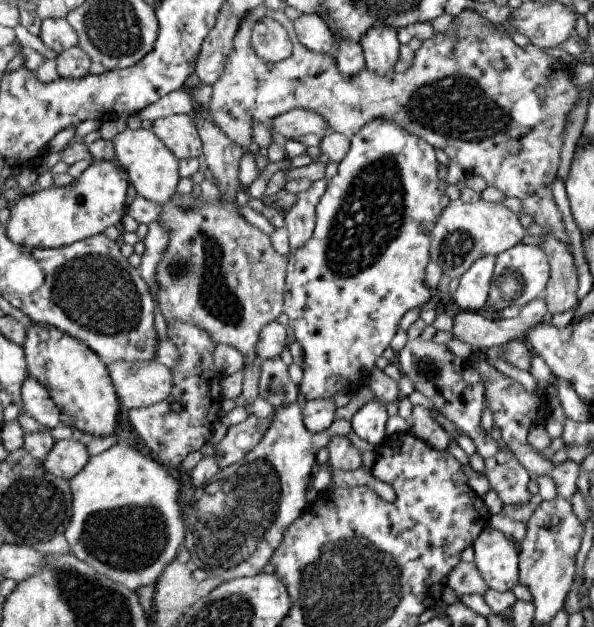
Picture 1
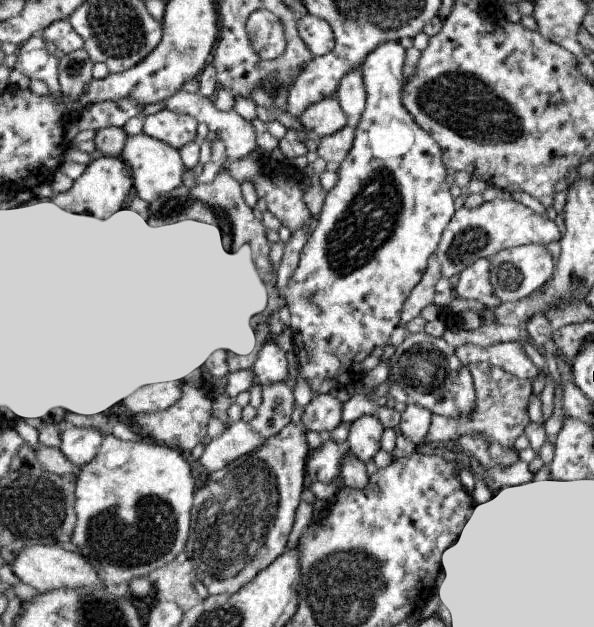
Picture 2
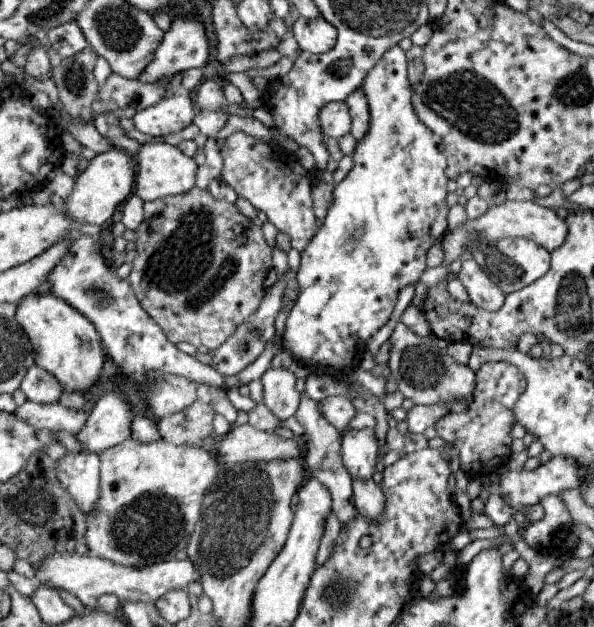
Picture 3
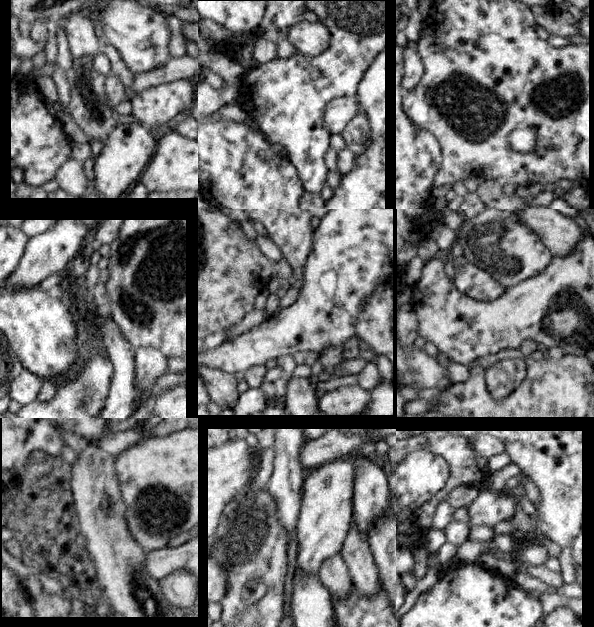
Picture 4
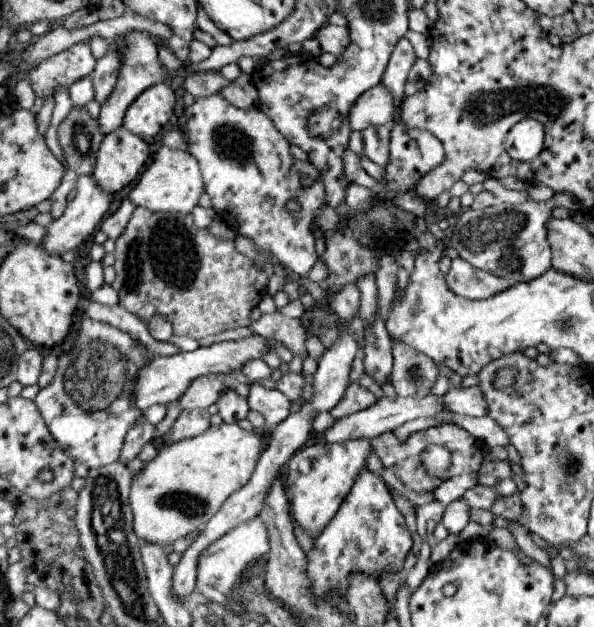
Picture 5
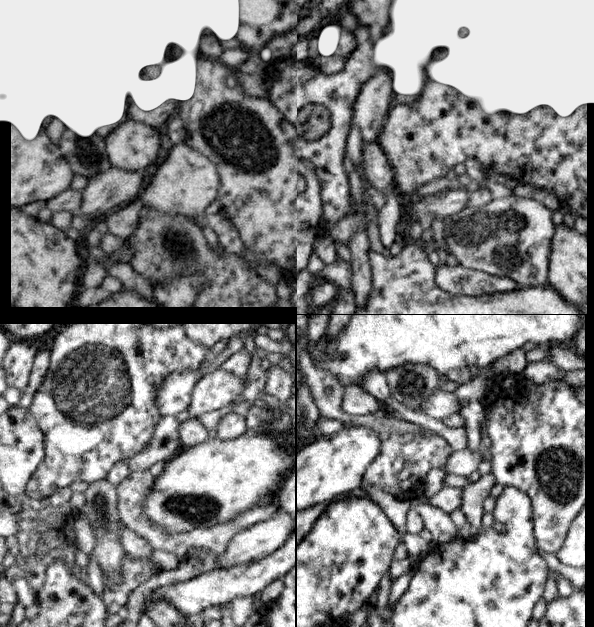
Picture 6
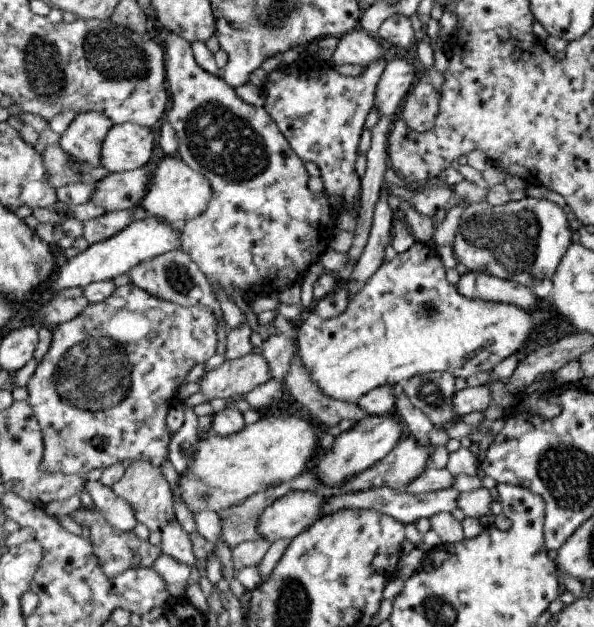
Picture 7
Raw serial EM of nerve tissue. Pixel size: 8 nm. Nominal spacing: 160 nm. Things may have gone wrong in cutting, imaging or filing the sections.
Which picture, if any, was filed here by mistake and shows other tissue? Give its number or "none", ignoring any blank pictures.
none

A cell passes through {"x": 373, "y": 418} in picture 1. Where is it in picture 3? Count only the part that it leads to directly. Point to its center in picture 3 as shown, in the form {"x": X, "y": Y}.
{"x": 361, "y": 452}

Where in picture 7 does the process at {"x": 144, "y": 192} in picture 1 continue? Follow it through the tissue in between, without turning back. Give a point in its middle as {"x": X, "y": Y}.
{"x": 178, "y": 194}

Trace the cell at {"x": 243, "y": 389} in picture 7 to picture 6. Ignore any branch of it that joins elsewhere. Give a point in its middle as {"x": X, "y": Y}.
{"x": 219, "y": 388}

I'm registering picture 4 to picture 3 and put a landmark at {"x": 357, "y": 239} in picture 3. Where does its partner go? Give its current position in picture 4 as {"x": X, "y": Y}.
{"x": 354, "y": 235}

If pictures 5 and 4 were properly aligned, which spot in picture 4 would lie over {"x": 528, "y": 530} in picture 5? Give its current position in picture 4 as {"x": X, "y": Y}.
{"x": 515, "y": 543}

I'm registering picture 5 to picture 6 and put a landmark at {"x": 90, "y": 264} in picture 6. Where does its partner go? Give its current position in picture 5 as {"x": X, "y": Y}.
{"x": 80, "y": 271}

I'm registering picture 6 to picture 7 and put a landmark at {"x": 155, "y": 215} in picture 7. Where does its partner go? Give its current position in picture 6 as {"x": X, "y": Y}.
{"x": 165, "y": 208}

